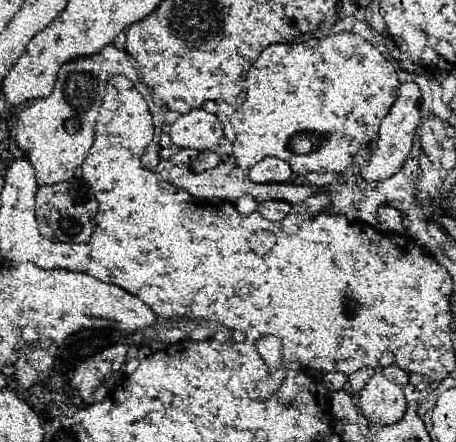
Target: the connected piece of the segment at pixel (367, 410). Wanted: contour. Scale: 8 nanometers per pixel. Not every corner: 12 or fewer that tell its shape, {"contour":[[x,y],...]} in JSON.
{"contour":[[376,373],[360,389],[374,423],[404,413],[402,387]]}

